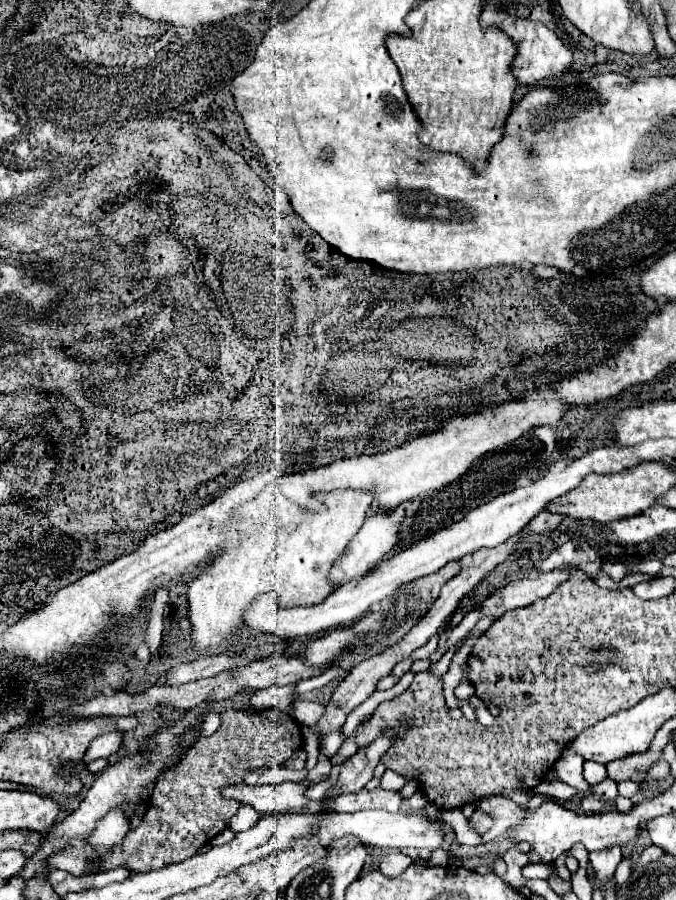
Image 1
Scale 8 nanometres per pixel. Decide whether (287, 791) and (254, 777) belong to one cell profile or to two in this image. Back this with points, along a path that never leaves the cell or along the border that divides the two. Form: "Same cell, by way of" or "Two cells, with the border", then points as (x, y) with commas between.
Two cells, with the border (244, 783), (246, 783), (248, 786), (276, 785), (285, 781), (294, 781), (301, 783)

